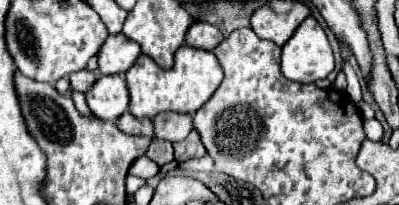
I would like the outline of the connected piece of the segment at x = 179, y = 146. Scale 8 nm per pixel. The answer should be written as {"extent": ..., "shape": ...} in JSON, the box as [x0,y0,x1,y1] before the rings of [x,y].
{"extent":[173,129,207,163],"shape":[[[195,129],[187,139],[173,143],[173,147],[175,147],[175,161],[177,163],[193,159],[193,157],[203,157],[207,153],[201,139],[199,139],[199,133],[195,133]]]}

